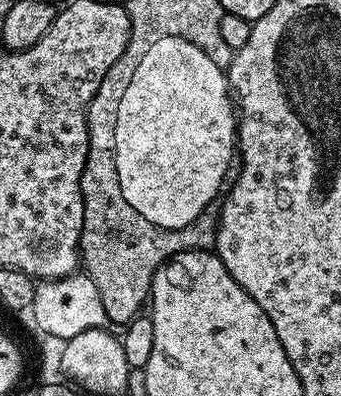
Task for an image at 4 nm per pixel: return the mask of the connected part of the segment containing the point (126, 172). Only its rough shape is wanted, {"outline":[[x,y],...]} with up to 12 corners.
{"outline":[[161,37],[118,102],[118,189],[190,226],[236,157],[227,70]]}

